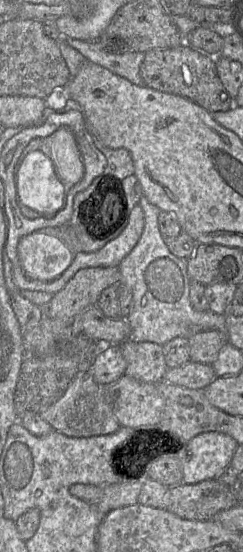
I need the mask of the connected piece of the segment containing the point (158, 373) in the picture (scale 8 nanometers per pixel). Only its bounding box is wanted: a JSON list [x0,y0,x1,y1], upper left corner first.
[120,340,168,383]

